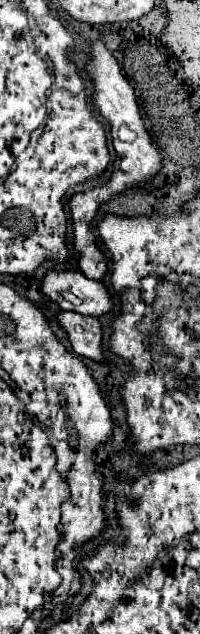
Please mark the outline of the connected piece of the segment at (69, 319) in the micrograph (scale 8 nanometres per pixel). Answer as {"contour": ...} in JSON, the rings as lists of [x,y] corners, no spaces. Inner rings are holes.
{"contour":[[[61,311],[57,317],[77,355],[89,357],[97,363],[107,363],[107,357],[103,355],[103,331],[97,317],[81,317],[79,313],[69,311]]]}

